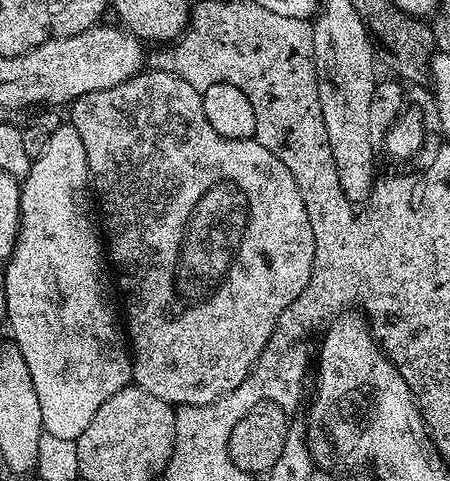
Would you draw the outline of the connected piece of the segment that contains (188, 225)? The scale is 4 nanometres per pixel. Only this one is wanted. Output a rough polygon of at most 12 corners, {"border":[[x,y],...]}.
{"border":[[149,69],[70,106],[132,382],[246,380],[302,296],[290,168]]}

